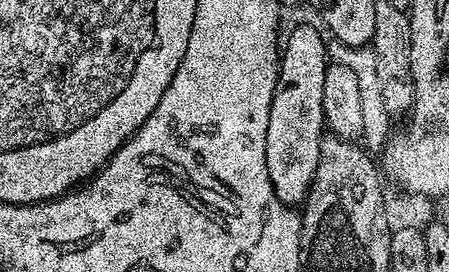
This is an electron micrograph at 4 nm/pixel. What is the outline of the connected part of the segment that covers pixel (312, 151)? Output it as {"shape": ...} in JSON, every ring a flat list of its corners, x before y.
{"shape":[[303,23,288,35,286,32,279,56,279,79,275,83,271,108,267,111,267,176,275,190,275,198,288,205,299,205,306,200,317,173,325,134,321,89,325,89,325,73,329,66,328,40,323,39,324,32,316,27]]}

